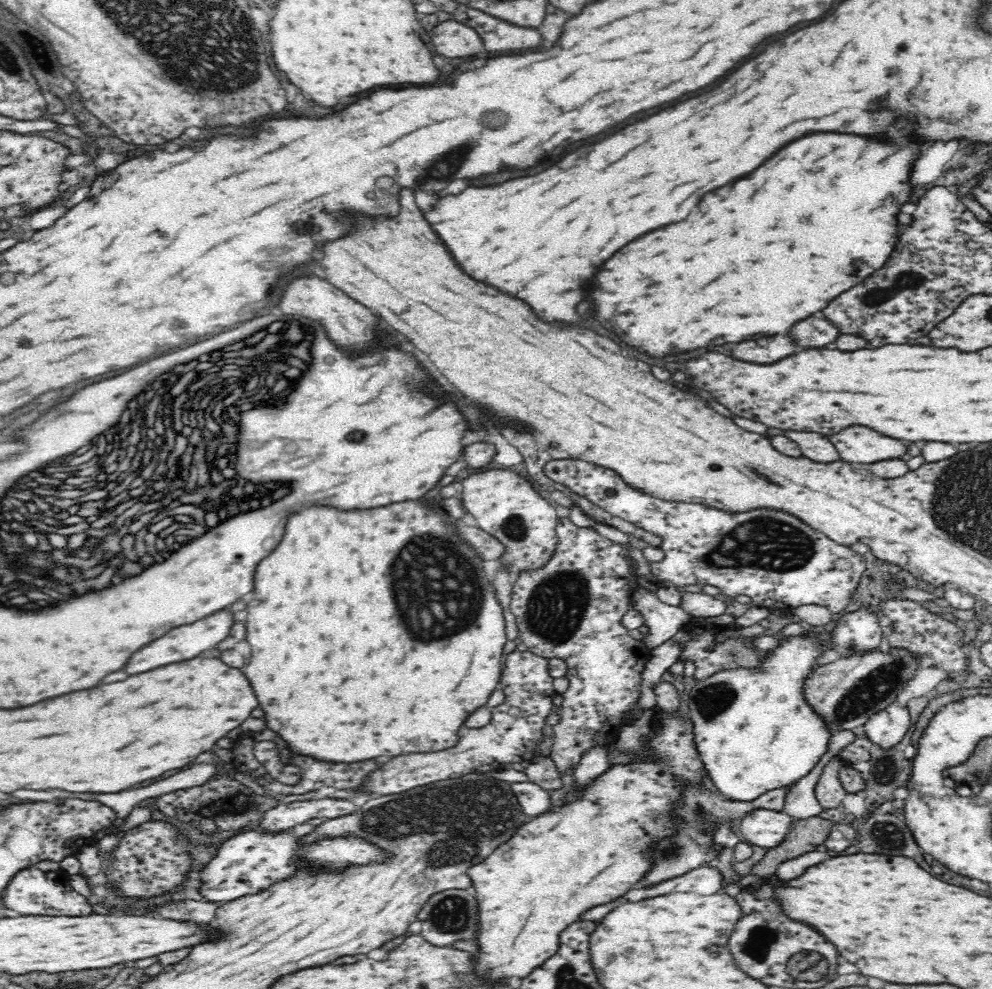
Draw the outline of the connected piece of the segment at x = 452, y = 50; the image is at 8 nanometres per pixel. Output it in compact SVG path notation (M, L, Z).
M454 20L442 22L434 28L432 44L436 52L448 58L464 58L482 52L480 36L472 28Z

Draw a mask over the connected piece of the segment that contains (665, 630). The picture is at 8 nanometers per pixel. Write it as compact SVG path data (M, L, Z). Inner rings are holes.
M640 586L633 592L633 609L640 611L645 618L649 633L645 638L647 648L664 644L676 636L678 631L686 630L691 615L679 606L668 606L656 597L656 593Z

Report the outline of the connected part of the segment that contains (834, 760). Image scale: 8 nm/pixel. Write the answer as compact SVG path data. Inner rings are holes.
M839 755L832 756L824 765L822 774L816 782L814 794L818 803L825 810L827 808L838 808L842 804L847 792L839 779L839 769L845 764Z

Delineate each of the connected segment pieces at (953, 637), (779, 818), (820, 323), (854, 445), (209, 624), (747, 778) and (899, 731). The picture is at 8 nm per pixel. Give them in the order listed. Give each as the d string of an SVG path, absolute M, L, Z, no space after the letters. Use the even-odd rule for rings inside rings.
M907 599L888 600L888 602L880 604L880 610L884 616L888 616L892 620L893 629L888 636L889 646L909 648L909 651L918 658L930 654L934 658L935 664L946 670L950 679L956 680L967 674L967 645L962 643L962 632L956 624L928 612L917 602Z
M758 808L748 812L739 826L743 841L749 843L753 848L774 848L782 842L790 826L792 817L789 814Z
M806 318L790 330L790 336L802 346L802 348L822 348L828 342L834 342L838 338L838 328L830 324L826 318Z
M866 426L846 428L830 438L840 452L844 462L878 462L892 458L907 458L906 444L902 440L894 440L878 434Z
M222 610L222 612L216 612L212 616L206 616L206 618L198 620L194 624L186 624L186 626L180 626L180 628L174 628L168 634L164 634L162 638L146 644L146 648L134 652L134 656L130 658L130 662L126 662L124 672L126 674L140 674L140 672L154 670L158 666L166 666L166 664L174 664L174 662L196 658L202 652L216 648L218 642L222 642L230 634L232 624L234 624L234 616L230 612L224 612Z
M804 629L801 635L785 636L781 631L775 635L778 645L758 658L758 666L718 670L713 676L700 679L689 693L687 714L693 722L699 758L702 758L714 786L718 786L731 801L754 800L765 792L792 786L817 766L834 734L824 717L809 706L803 693L806 678L817 666L824 664L821 662L826 652L822 647L823 639L818 633Z
M896 700L887 709L869 716L860 730L872 744L888 750L903 740L912 724L908 709Z

